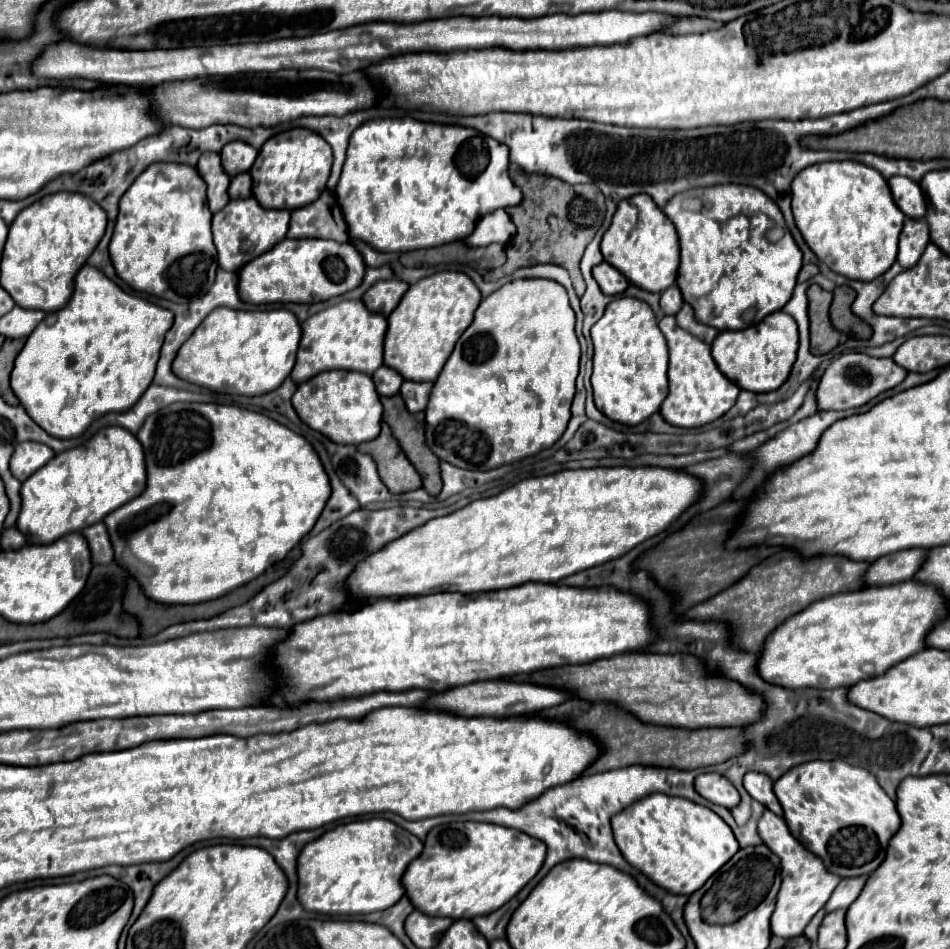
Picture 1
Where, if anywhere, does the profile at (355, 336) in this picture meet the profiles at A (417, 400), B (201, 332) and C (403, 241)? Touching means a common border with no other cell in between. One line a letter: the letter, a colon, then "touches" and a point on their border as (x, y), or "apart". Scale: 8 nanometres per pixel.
A: apart
B: touches (297, 348)
C: apart

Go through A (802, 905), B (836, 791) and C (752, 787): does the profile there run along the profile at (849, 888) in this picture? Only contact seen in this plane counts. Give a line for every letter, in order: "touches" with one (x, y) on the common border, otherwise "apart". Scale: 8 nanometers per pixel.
A: touches (832, 892)
B: touches (855, 877)
C: apart

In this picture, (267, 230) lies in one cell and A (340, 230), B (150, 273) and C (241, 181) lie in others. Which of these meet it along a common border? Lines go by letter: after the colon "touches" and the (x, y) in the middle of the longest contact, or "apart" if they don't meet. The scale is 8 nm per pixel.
A: touches (288, 224)
B: touches (213, 242)
C: touches (240, 198)

